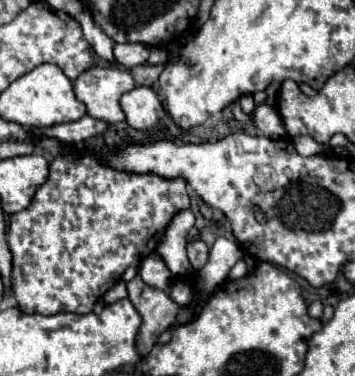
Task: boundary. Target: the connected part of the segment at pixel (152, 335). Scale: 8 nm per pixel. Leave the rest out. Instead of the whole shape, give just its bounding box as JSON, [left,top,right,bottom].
[127,273,183,357]

